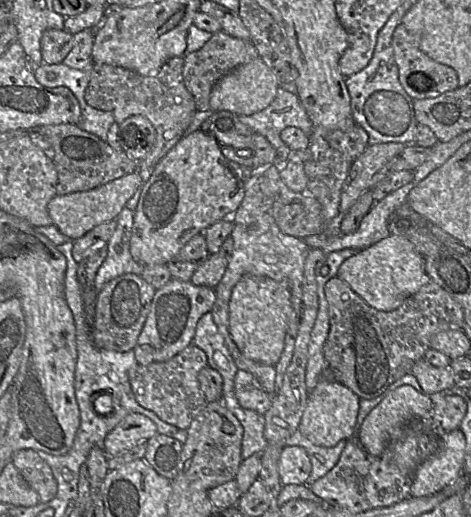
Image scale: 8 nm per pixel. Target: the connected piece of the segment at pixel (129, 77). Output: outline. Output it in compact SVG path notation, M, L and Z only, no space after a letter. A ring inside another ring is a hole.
M179 55L168 59L155 76L144 76L135 71L109 64L95 63L91 70L91 78L85 91L86 102L99 110L111 112L117 124L128 117L140 115L147 118L156 130L156 139L159 133L163 134L163 157L188 134L188 129L198 111L193 95L189 92L183 80L184 56Z

